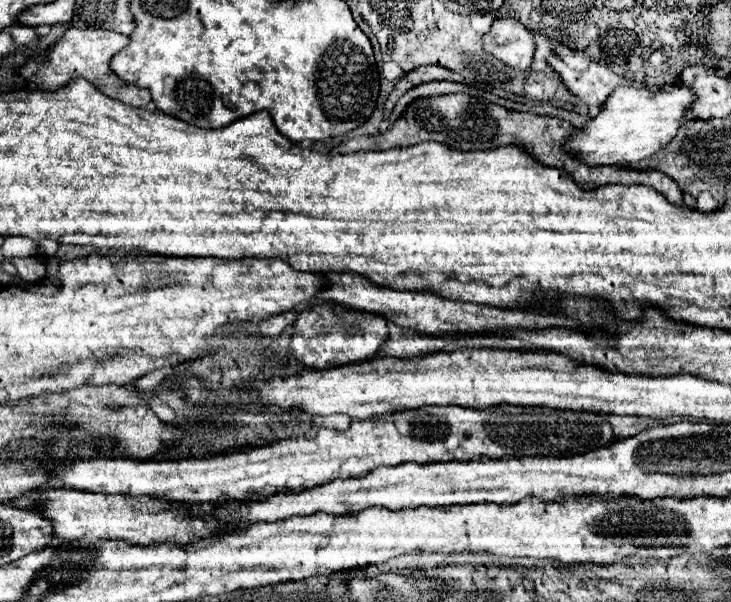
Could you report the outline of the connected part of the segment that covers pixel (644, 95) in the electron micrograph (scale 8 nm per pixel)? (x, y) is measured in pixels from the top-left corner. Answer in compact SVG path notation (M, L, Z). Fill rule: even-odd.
M620 86L616 88L616 92L612 92L612 96L608 96L608 100L602 104L600 114L596 114L594 118L588 120L588 124L572 134L566 140L566 150L572 152L578 160L582 160L588 166L628 166L630 162L638 162L644 160L648 156L652 156L654 152L658 152L660 148L664 148L678 132L684 112L686 108L692 104L694 94L690 88L674 88L672 92L664 92L664 90L656 90L650 92L648 88L634 88L634 86Z

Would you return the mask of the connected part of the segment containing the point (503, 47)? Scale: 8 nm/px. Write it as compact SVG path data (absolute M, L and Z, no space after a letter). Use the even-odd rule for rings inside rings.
M500 18L484 36L484 50L514 70L528 70L534 54L534 38L518 20Z

